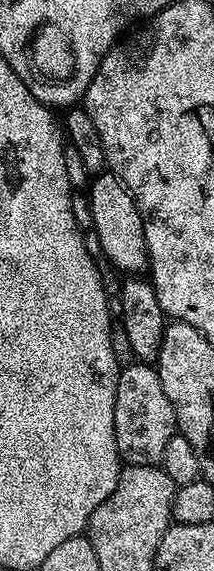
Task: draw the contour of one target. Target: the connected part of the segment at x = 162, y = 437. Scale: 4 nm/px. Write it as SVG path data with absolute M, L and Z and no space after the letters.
M136 363L120 368L117 395L113 403L113 431L117 451L127 465L159 465L169 439L177 436L173 403L161 387L159 370L151 363Z

